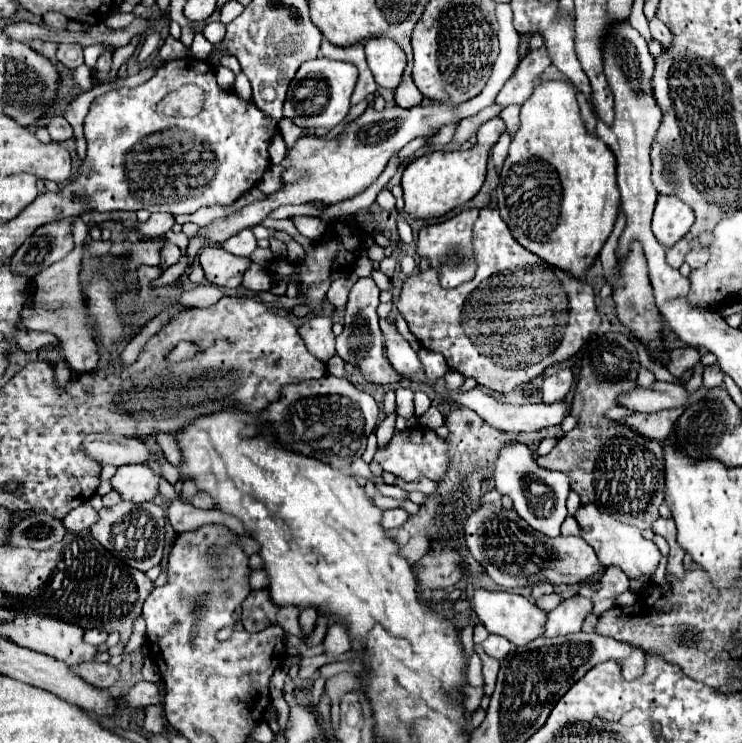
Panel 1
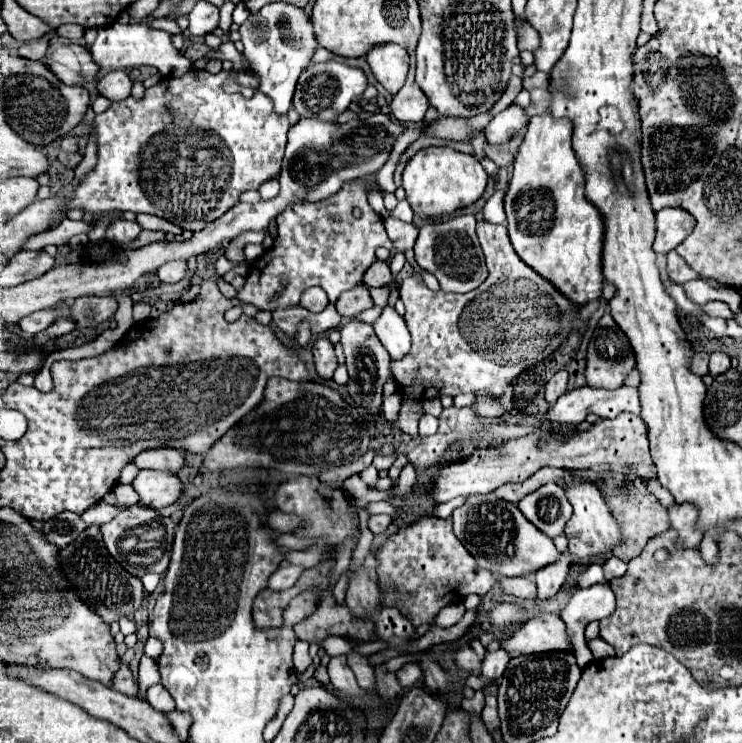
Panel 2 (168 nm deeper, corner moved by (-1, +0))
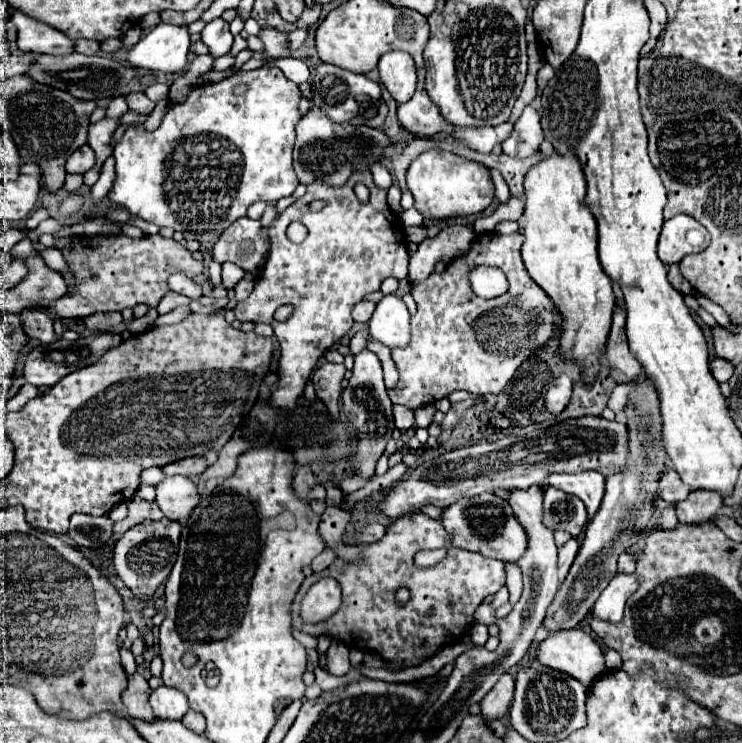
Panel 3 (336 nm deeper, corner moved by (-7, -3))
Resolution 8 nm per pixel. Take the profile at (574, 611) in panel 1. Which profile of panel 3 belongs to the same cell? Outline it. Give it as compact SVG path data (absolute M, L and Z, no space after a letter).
M617 574L597 598L595 606L591 608L591 616L607 622L619 622L623 618L625 602L635 590L637 590L635 574Z

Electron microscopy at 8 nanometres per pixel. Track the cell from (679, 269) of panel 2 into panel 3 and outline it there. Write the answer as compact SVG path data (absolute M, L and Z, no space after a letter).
M671 264L669 266L669 282L675 290L679 290L681 294L693 294L693 288L691 284L687 282L687 278L683 278L681 270L679 270L679 264Z

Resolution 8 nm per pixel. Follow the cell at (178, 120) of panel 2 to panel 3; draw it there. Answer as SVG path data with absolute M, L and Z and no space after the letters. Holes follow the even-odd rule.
M257 68L251 72L235 72L233 76L217 82L217 84L203 84L203 86L195 86L185 102L179 104L171 104L169 110L165 112L161 124L157 130L149 132L145 128L145 124L129 124L123 138L113 146L113 156L115 156L115 182L113 188L109 190L109 200L117 206L127 208L133 216L139 216L147 222L153 222L157 226L169 226L175 232L181 232L185 240L197 240L197 242L215 242L225 228L229 228L237 218L245 216L247 206L257 202L257 200L265 200L265 202L277 202L283 196L291 196L293 190L297 188L297 176L293 172L293 142L295 142L295 124L299 122L299 112L297 112L297 104L301 100L301 92L299 86L293 84L291 80L285 78L285 74L279 68ZM245 82L247 84L247 92L243 96L233 96L233 86Z

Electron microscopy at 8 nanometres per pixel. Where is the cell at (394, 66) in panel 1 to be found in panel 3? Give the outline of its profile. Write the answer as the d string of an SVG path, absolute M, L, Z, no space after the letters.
M387 52L379 58L381 82L397 104L407 102L417 86L415 62L407 52Z

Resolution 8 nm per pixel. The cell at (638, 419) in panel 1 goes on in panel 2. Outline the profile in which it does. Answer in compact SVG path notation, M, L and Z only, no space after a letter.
M619 415L615 419L601 419L597 423L591 425L589 431L577 431L577 425L565 425L565 423L547 423L547 427L535 427L533 433L507 441L507 443L499 443L499 445L489 445L489 447L481 447L475 449L467 459L461 461L451 461L439 463L439 473L433 477L433 489L431 489L431 499L435 503L443 503L443 501L451 501L453 497L469 497L475 493L491 493L497 487L505 485L505 483L517 483L517 481L525 481L527 477L531 477L533 473L537 473L543 467L559 467L559 469L591 469L591 471L617 471L617 473L633 473L639 479L643 479L643 483L647 485L647 489L665 505L669 507L673 503L673 495L669 491L663 489L663 485L657 479L657 473L653 469L653 461L649 455L649 439L647 439L647 427L643 423L643 419L639 415Z

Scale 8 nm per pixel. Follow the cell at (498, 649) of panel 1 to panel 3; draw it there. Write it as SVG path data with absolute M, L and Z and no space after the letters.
M503 674L499 682L487 692L487 696L481 700L481 716L485 720L501 718L509 710L509 702L513 700L513 676Z

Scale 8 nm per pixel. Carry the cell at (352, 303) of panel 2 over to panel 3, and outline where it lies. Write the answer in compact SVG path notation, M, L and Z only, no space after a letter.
M361 300L361 302L357 302L355 306L353 306L353 320L357 322L357 324L367 324L369 320L371 320L371 314L373 314L373 310L375 310L375 302L371 302L371 300Z

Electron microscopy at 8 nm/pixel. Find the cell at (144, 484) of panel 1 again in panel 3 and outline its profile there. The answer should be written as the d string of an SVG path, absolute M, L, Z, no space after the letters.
M167 476L157 486L157 506L169 520L181 520L191 514L199 502L197 486L187 476Z

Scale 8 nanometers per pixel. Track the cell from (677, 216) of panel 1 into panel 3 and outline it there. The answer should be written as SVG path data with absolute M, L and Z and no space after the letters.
M677 214L663 224L659 236L659 258L663 264L681 262L683 256L701 252L709 244L707 230L691 216Z

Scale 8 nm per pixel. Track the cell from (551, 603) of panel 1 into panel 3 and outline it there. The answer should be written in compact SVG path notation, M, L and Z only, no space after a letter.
M507 564L505 568L507 572L507 588L509 588L509 602L511 604L517 604L519 602L519 596L523 592L523 582L521 582L521 570L517 564Z

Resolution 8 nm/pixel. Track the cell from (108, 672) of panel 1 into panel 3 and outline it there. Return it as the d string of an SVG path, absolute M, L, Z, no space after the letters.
M139 672L129 676L129 686L123 692L123 704L125 704L131 718L141 718L141 720L153 720L155 718L155 714L147 702L149 694L151 694L151 688Z

